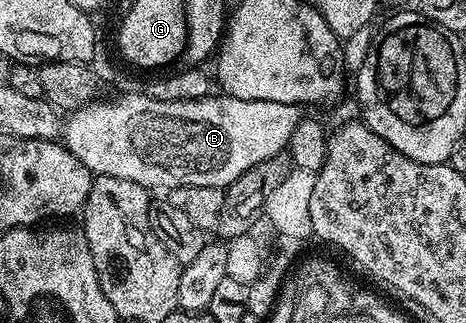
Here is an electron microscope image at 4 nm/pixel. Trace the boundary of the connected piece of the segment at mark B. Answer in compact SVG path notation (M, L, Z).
M148 92L125 93L114 101L96 99L70 112L63 121L63 144L95 175L131 179L144 189L168 191L180 185L225 189L239 175L282 152L291 139L291 131L303 119L299 105L274 101L244 101L224 95L200 97L194 101L160 101Z

